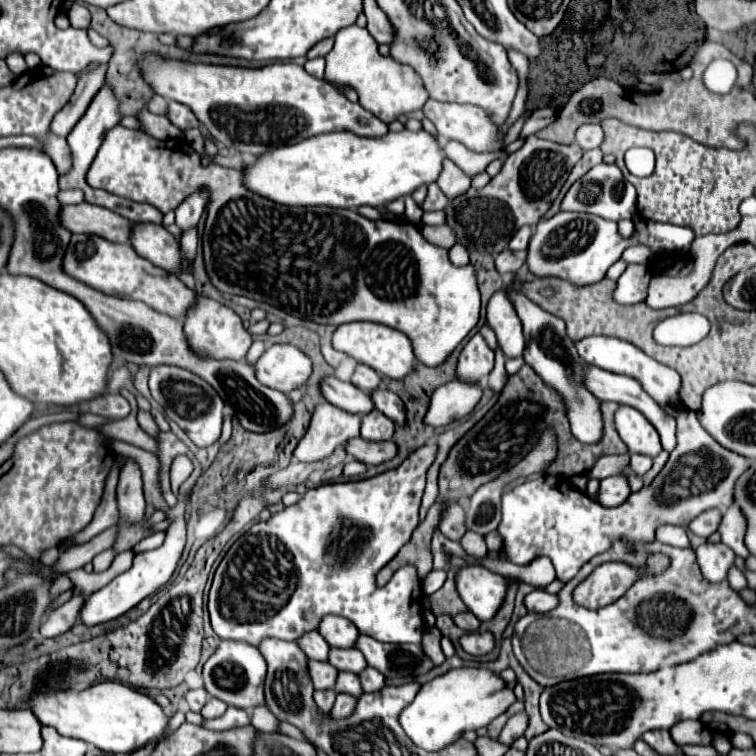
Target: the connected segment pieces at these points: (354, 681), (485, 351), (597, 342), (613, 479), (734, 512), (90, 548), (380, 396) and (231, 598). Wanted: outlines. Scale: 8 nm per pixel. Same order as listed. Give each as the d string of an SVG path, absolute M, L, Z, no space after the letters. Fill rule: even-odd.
M338 672L338 682L334 686L334 692L346 692L352 696L362 696L362 688L360 688L360 680L356 674L350 672Z
M474 334L462 348L456 364L456 378L478 384L494 368L494 352L480 334Z
M590 336L590 338L584 338L584 340L578 340L574 342L576 344L576 350L580 354L580 358L586 362L586 364L592 364L592 366L598 366L602 370L608 370L608 372L616 372L616 374L626 374L626 376L632 376L640 382L640 386L656 400L656 402L662 402L664 410L670 414L670 416L676 416L678 412L682 412L682 408L678 408L680 404L676 402L678 400L678 386L680 386L680 376L656 362L654 358L646 356L640 348L636 348L634 344L630 342L624 342L624 340L618 340L618 338L608 338L608 336Z
M624 474L608 476L600 480L600 496L598 502L602 506L620 506L630 496L630 484Z
M730 506L724 516L722 516L722 524L718 528L718 532L722 534L722 542L726 546L730 546L736 556L746 558L750 552L744 546L744 536L746 536L746 518L744 514L738 510L738 506Z
M110 526L106 528L104 532L100 532L98 536L94 536L92 540L88 540L86 544L80 544L80 546L74 546L70 548L68 552L60 554L60 560L56 564L56 570L58 572L68 572L68 570L76 570L76 568L82 568L84 564L92 562L92 558L96 554L100 554L102 550L106 548L112 548L114 542L118 538L118 526Z
M378 388L378 390L374 390L374 394L370 394L370 398L372 398L374 406L376 406L382 414L386 414L388 418L392 418L398 426L402 426L402 424L406 422L404 404L402 404L402 400L400 400L394 392L390 392L390 390L386 390L386 388Z
M428 442L418 450L412 450L398 468L386 470L366 480L322 484L314 490L308 490L300 502L272 514L270 520L254 524L232 544L214 574L208 600L212 630L222 640L240 640L258 646L264 638L294 640L310 630L316 630L322 616L338 614L348 618L360 634L372 636L380 642L420 644L424 620L420 608L422 590L416 570L412 566L400 568L400 574L394 574L384 588L376 586L376 574L390 562L390 558L398 554L398 550L410 540L414 528L418 526L418 508L426 486L426 472L436 460L436 452L438 444ZM338 540L344 540L344 550L340 544L340 550L336 552L330 542Z

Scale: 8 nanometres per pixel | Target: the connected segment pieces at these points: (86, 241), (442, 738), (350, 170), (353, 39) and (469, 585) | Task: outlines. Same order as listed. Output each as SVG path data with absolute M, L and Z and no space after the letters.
M74 234L70 246L64 256L64 270L76 280L104 292L110 296L126 296L130 300L140 300L154 308L156 312L164 312L174 318L184 318L186 310L194 302L194 290L190 290L182 280L174 274L168 274L162 268L152 266L152 262L140 258L130 244L110 242L100 236L90 234Z
M454 668L442 676L436 676L434 680L426 682L420 688L414 702L402 710L400 724L416 746L428 752L436 752L448 746L450 742L456 742L458 736L462 736L464 732L488 726L514 702L516 702L514 692L492 670Z
M426 130L388 132L382 138L362 138L352 132L328 132L298 144L280 146L242 168L244 186L282 206L360 208L386 206L394 198L412 194L418 186L436 182L444 152Z
M356 24L350 28L342 28L334 36L334 40L336 42L334 42L332 52L326 54L324 80L352 86L360 96L360 104L368 112L376 114L376 118L390 124L390 122L398 120L402 114L420 110L426 104L428 94L426 94L426 88L422 86L422 78L416 74L416 70L412 70L406 64L396 62L390 56L388 58L380 56L378 44L366 28L360 28Z
M462 566L456 570L456 588L468 610L484 622L502 606L508 580L484 566Z

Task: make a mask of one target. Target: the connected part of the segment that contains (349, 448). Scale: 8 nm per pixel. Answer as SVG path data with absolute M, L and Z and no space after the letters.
M350 438L344 444L344 450L356 460L376 466L376 464L382 464L382 462L390 460L396 454L396 444L392 440L368 442L364 438Z

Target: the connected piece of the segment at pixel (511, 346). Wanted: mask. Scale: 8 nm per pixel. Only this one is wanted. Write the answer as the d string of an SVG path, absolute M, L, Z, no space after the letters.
M502 290L496 292L486 306L486 324L494 330L506 358L522 356L526 346L522 324L518 314L514 312L512 302L506 298Z

